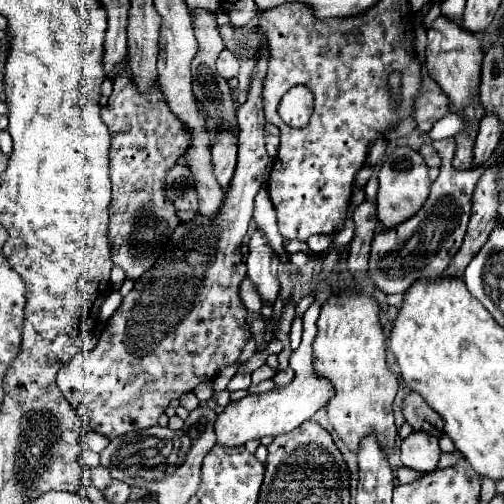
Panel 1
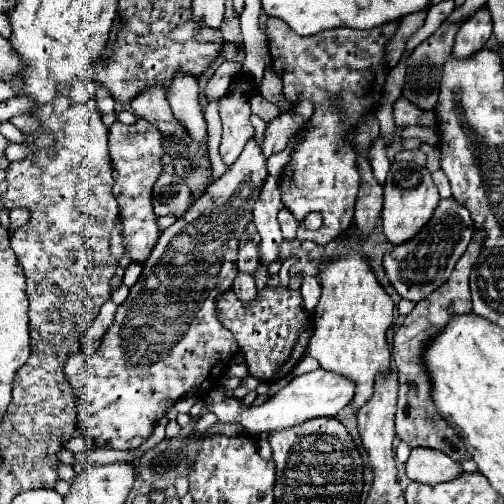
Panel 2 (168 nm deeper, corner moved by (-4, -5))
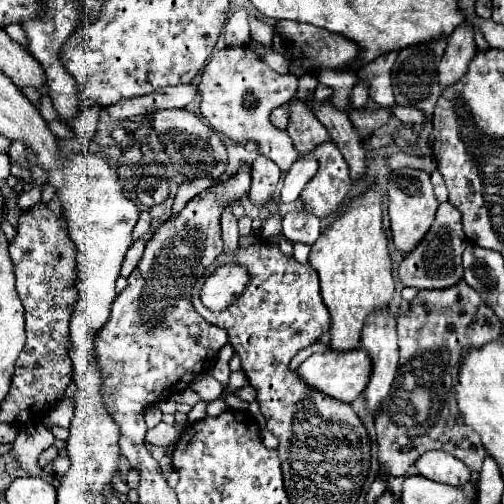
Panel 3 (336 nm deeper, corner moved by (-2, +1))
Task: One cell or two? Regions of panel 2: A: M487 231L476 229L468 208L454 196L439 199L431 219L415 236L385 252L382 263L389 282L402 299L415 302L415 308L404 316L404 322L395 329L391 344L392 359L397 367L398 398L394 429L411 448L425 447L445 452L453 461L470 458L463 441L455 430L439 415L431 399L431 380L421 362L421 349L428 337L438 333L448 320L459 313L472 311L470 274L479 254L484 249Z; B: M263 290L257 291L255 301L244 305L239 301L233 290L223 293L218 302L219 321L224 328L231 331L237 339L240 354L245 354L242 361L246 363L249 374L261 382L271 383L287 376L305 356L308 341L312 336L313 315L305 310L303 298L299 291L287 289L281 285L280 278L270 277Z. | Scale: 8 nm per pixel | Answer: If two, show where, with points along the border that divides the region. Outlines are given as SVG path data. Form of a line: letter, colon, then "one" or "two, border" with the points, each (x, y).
A: two, border (476, 229), (446, 280), (415, 303)
B: one

